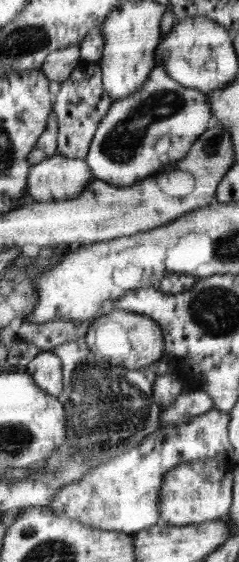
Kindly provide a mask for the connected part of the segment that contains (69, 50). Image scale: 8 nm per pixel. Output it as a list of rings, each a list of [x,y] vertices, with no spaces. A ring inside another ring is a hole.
[[[80,43],[49,53],[41,67],[50,81],[62,83],[81,63]]]

